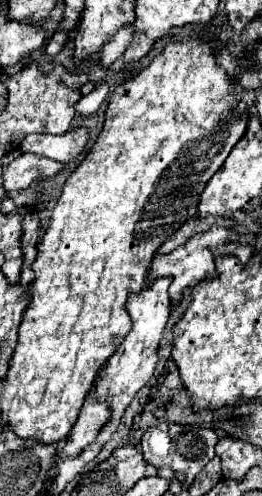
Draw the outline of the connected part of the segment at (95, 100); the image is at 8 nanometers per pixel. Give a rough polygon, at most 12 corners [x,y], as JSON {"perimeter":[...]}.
{"perimeter":[[105,80],[75,106],[77,114],[97,112],[105,96]]}

